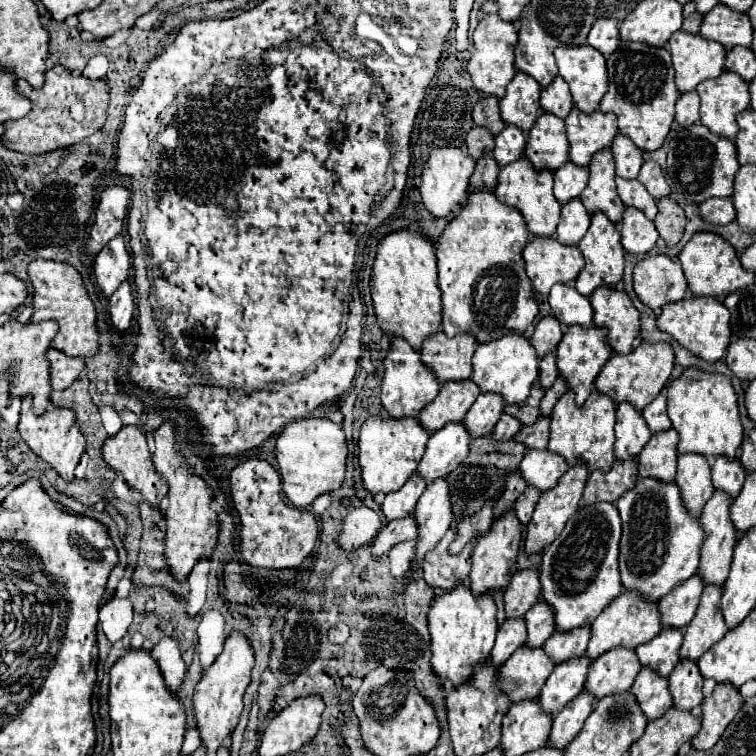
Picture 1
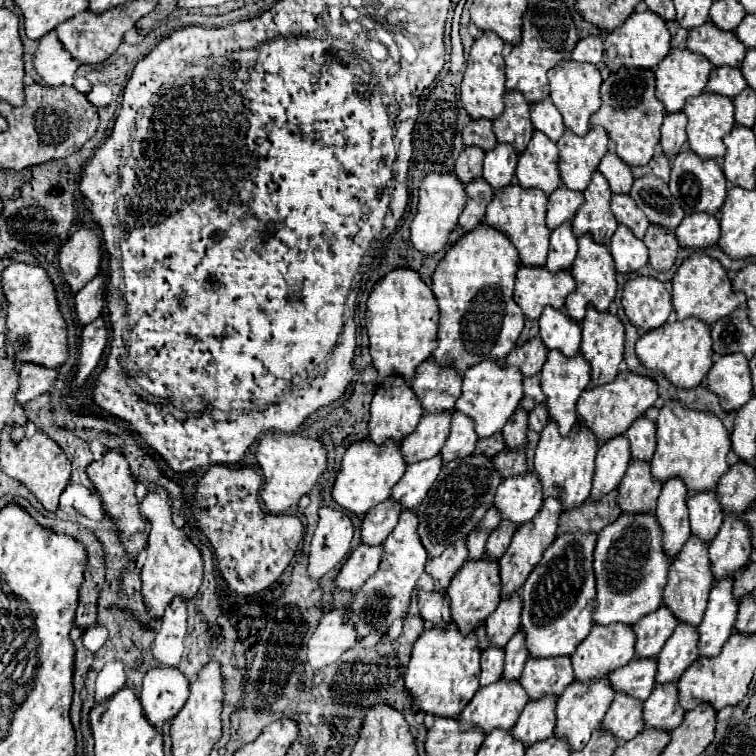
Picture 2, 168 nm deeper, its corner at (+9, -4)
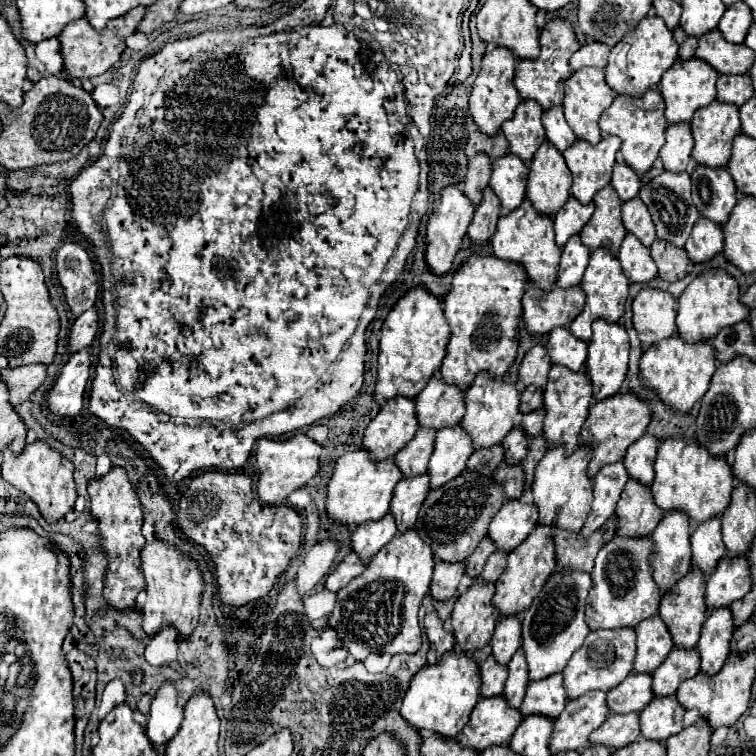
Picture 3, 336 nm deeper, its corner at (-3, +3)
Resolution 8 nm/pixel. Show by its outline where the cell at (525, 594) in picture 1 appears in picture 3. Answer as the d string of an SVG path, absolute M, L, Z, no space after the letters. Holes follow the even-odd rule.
M502 617L496 623L496 631L492 637L492 655L498 663L506 665L516 649L520 647L520 617Z

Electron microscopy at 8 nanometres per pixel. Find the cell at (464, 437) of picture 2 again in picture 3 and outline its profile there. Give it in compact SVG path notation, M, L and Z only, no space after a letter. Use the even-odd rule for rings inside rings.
M454 425L452 429L440 429L440 433L436 433L434 453L428 463L430 487L436 489L460 475L472 453L472 439L468 433L464 433L464 429L460 429L460 425Z

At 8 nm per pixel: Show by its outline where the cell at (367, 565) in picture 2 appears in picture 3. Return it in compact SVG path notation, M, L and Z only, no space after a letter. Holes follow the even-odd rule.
M348 553L344 557L344 561L336 567L336 571L332 571L326 579L326 589L330 591L340 591L344 585L348 585L352 579L356 579L360 573L364 573L364 569L368 567L368 563L360 561L360 557L356 557L356 553Z

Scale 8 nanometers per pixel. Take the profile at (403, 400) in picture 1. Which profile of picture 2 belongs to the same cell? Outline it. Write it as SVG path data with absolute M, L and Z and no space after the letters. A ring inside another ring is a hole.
M390 376L384 386L378 386L372 404L370 404L370 420L368 420L368 440L374 444L384 444L386 440L392 442L402 442L414 428L418 426L424 410L420 408L420 402L416 400L416 394L412 388L406 384L404 378Z

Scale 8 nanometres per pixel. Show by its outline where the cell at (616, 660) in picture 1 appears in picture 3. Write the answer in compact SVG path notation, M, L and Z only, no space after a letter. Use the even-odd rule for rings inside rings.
M584 693L584 697L566 703L566 709L556 719L554 735L550 739L552 753L568 749L578 751L588 745L588 733L598 729L610 715L604 697L606 693Z

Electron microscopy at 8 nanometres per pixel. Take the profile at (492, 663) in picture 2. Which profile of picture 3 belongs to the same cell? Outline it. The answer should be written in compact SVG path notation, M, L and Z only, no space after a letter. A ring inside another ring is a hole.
M492 655L480 665L482 673L482 697L500 695L504 691L504 681L508 679L508 667L500 665Z

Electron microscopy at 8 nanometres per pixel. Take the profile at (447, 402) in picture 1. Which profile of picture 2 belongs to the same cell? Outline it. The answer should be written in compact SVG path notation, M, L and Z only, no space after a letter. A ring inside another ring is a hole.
M444 412L444 416L422 416L416 430L400 442L400 452L406 464L438 456L448 436L450 414L452 412Z

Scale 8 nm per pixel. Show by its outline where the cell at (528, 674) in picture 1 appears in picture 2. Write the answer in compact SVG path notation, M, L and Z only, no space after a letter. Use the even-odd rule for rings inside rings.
M498 680L488 688L480 688L468 702L458 720L460 730L468 732L474 730L474 726L484 734L490 734L494 728L510 730L524 706L526 700L520 682L504 684L504 680Z

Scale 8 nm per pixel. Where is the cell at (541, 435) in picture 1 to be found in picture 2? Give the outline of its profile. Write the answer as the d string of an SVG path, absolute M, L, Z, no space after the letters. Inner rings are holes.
M504 450L504 452L500 452L500 454L496 454L492 458L492 464L500 472L502 478L510 478L510 476L526 472L524 450L520 450L520 452L508 452L508 450Z

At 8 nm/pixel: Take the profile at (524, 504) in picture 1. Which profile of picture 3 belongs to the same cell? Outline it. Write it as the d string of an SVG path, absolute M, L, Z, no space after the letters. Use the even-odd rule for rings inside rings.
M494 551L494 553L488 557L486 567L484 567L480 579L490 581L490 583L496 583L496 579L498 579L498 577L502 575L502 571L504 571L506 559L508 559L508 553L496 553L496 551Z

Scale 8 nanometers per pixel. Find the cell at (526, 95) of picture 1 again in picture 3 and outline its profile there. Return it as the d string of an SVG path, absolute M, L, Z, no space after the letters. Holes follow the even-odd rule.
M520 101L514 117L502 125L502 133L510 143L510 151L524 161L528 161L546 141L540 117L542 109L536 105L536 101Z

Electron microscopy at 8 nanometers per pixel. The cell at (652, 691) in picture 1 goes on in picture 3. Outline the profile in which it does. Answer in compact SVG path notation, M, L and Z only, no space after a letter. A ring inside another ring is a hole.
M612 713L590 735L590 743L602 743L608 747L626 747L640 739L640 713Z

